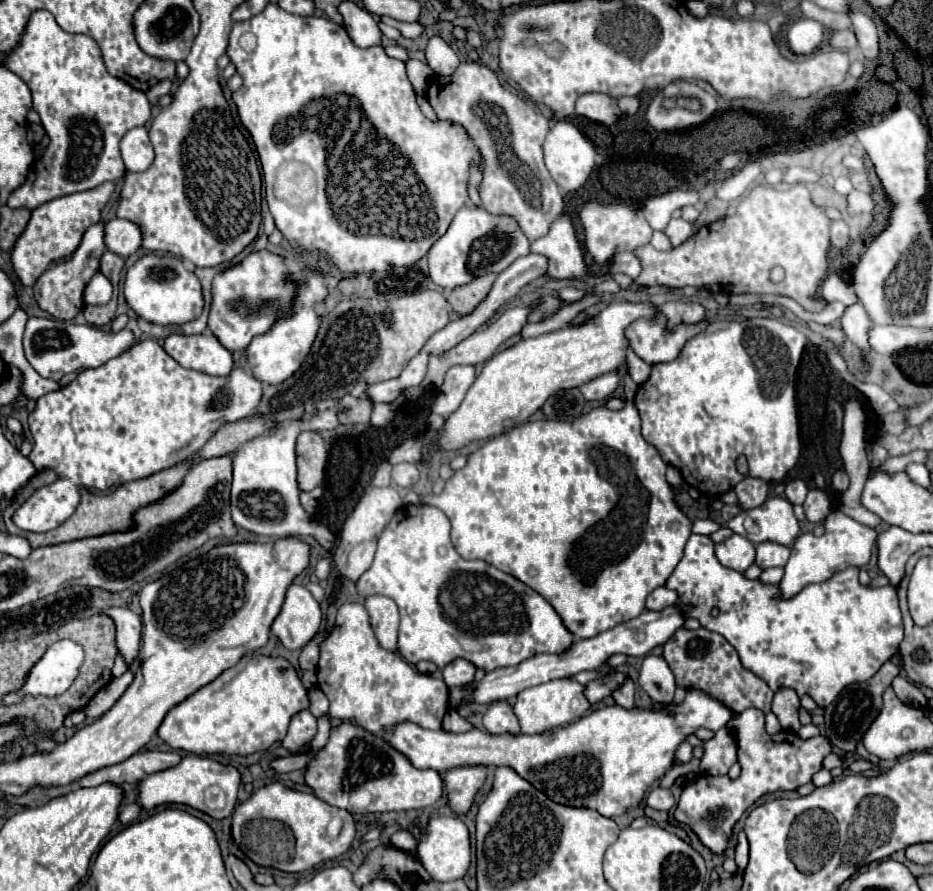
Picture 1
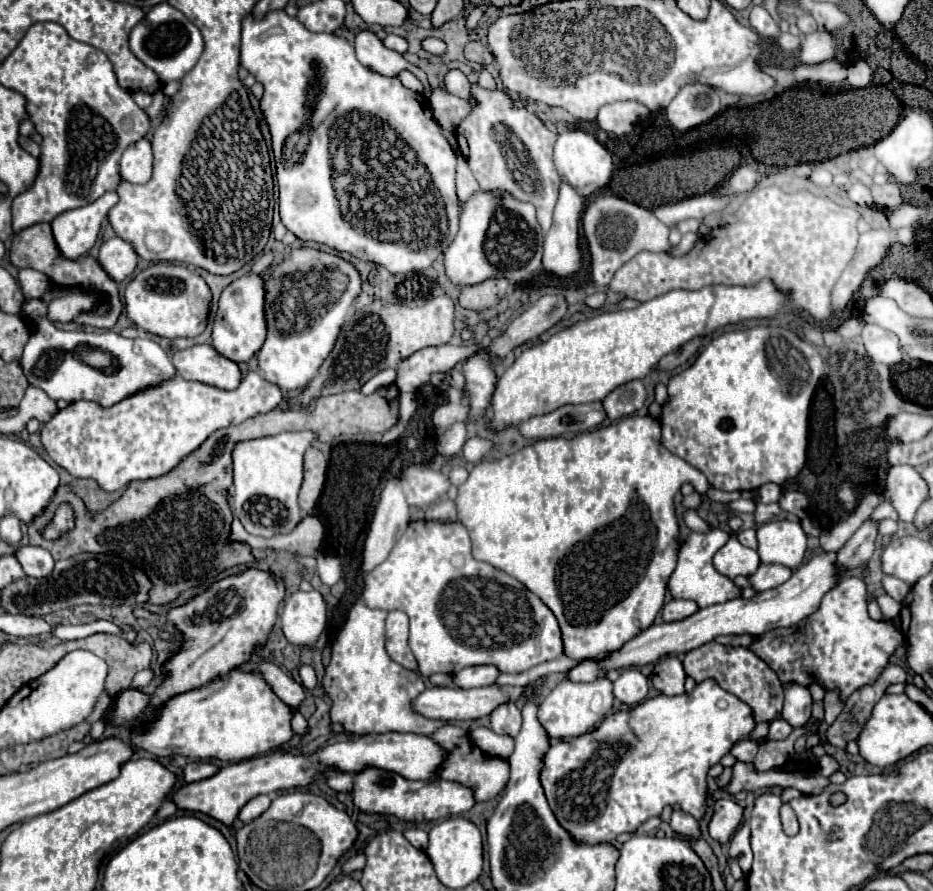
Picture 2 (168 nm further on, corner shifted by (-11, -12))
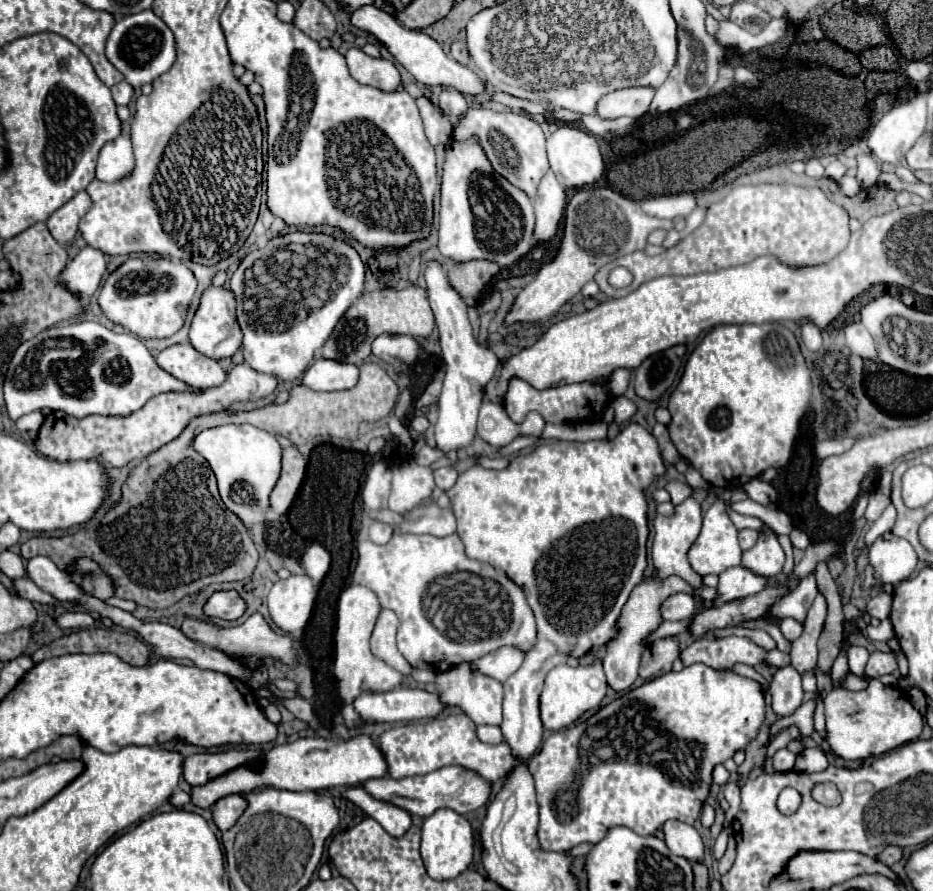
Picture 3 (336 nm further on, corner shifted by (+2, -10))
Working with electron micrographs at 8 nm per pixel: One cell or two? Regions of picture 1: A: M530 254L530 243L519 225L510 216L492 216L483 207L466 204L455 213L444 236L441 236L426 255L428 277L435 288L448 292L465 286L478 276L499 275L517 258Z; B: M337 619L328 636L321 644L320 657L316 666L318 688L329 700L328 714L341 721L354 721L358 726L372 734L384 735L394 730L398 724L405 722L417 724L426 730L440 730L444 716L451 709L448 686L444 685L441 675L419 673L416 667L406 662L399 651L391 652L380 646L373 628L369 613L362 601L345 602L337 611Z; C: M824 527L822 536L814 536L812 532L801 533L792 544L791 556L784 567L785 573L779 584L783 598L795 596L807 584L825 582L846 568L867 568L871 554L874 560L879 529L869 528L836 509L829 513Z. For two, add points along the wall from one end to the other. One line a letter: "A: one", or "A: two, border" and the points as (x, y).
A: one
B: one
C: one

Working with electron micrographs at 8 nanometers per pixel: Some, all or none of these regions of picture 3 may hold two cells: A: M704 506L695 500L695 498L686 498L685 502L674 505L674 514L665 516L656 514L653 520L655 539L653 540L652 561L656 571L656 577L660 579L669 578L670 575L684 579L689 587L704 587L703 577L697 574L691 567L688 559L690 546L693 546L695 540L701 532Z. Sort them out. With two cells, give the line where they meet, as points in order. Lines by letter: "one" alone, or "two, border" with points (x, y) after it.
A: one

